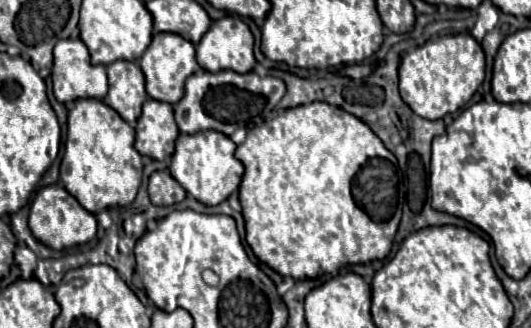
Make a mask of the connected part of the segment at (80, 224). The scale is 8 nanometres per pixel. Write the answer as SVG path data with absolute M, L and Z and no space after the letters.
M60 183L48 185L36 193L32 207L30 207L28 223L30 223L32 235L54 251L88 243L96 235L96 227L98 227L96 217L88 213Z

